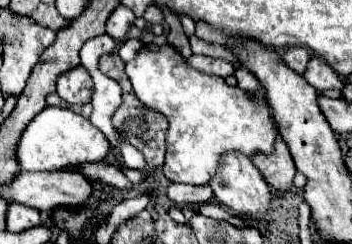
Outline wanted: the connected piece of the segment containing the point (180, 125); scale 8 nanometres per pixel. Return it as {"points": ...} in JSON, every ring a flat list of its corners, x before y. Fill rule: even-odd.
{"points":[[170,44,142,46,142,50,126,64,126,74,134,86,138,100,162,112,168,118,170,128,166,134,166,162,162,166,162,172,170,182,184,182,192,186,208,184,218,170,218,162,228,152,240,152,248,158,252,158,258,152,262,154,274,152,274,144,278,138,278,124,270,114,266,98,262,98,258,92,240,90,238,86,232,88,224,82,224,78,194,70,174,46]]}

